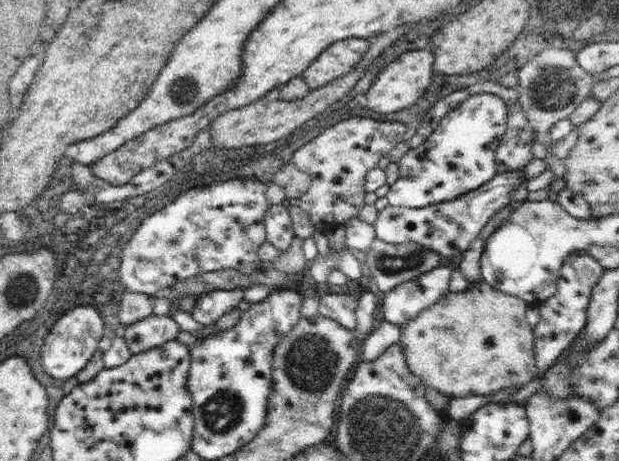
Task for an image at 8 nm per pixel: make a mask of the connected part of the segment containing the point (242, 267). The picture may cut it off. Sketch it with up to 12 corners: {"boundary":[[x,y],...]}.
{"boundary":[[263,182],[191,189],[139,225],[122,287],[259,270]]}

